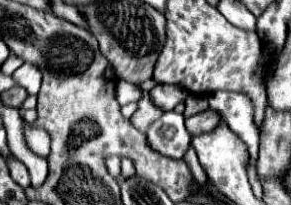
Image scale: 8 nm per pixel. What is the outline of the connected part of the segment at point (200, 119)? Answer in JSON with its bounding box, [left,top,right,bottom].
[185,109,221,135]

